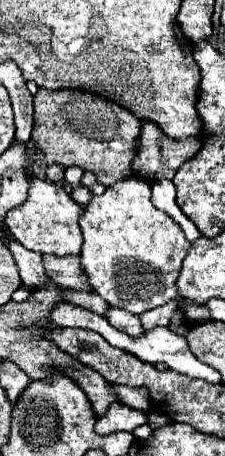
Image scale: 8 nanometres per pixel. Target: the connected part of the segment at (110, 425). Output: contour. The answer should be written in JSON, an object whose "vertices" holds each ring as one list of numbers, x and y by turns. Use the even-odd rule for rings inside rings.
{"vertices":[[113,402,109,410,99,416,95,424,97,434,111,434,111,432,133,432,137,426,145,424,145,414,141,410,133,410,121,402]]}

